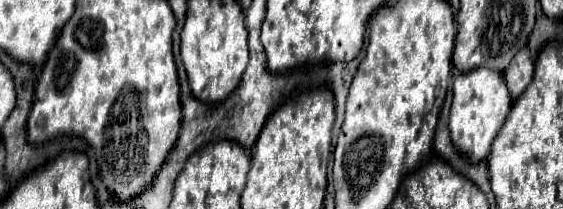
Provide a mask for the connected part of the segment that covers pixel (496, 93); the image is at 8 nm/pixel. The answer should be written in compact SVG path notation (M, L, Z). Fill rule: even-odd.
M477 68L469 76L457 76L453 82L453 104L449 130L455 148L471 158L471 164L485 160L491 152L491 142L501 130L507 114L511 110L511 96L505 78L499 72L489 72L489 68Z

